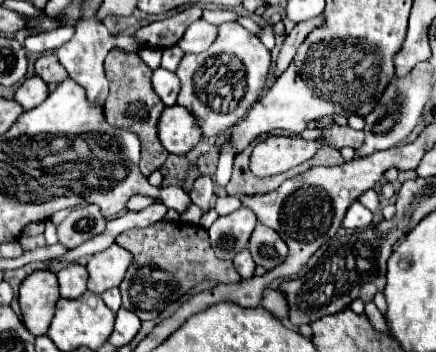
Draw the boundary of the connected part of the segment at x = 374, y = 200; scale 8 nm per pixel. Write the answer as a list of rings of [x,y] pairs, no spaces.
[[[365,190],[365,194],[361,194],[357,200],[359,200],[365,208],[369,208],[371,212],[379,208],[379,196],[377,196],[373,190]]]

